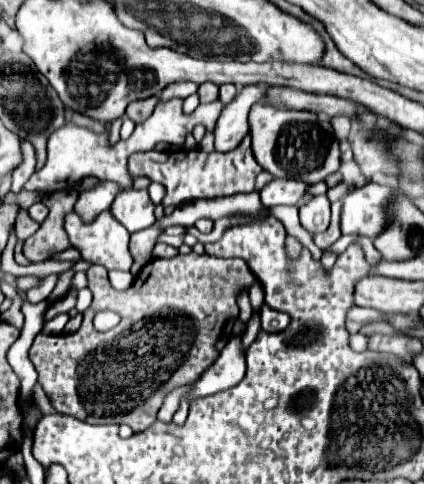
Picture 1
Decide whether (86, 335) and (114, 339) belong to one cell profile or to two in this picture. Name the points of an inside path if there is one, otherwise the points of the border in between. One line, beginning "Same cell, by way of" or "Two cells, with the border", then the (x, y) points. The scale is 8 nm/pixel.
Same cell, by way of (99, 339)

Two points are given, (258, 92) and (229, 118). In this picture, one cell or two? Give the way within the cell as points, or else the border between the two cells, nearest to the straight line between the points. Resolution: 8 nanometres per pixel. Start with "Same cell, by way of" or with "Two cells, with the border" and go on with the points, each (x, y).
Same cell, by way of (243, 103)

